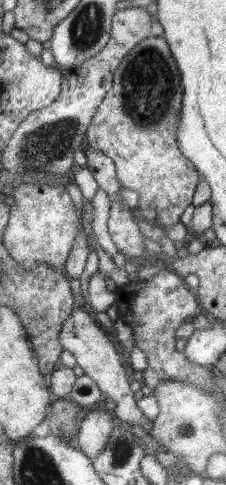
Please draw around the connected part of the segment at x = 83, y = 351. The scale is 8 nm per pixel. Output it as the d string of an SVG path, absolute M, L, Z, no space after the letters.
M73 305L72 314L68 315L61 327L59 340L61 346L74 356L77 366L83 370L84 375L91 378L97 388L105 394L105 400L112 402L114 408L111 412L113 412L115 420L128 427L137 424L148 435L152 436L153 422L149 422L140 411L140 407L135 406L135 400L133 400L134 392L129 390L125 368L121 366L121 358L115 352L115 346L111 342L107 342L107 336L103 334L103 330L93 322L93 318L87 312L83 312L81 306L75 307Z

